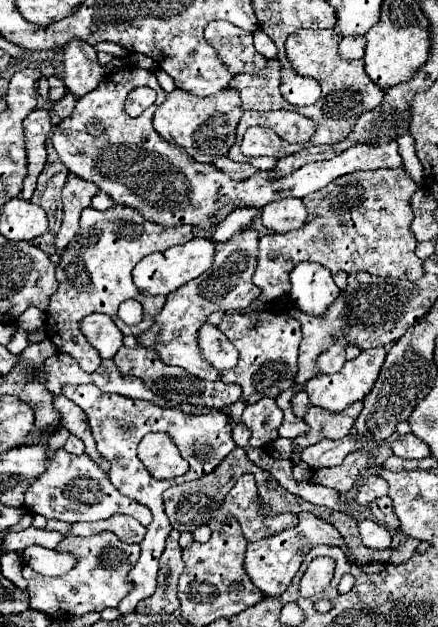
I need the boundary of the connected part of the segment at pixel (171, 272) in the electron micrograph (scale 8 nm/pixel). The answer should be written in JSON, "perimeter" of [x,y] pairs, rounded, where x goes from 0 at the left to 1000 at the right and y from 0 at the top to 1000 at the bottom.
{"perimeter":[[[443,378],[420,391],[402,391],[388,394],[379,400],[365,404],[342,404],[333,407],[301,432],[306,442],[306,455],[329,467],[329,470],[384,470],[393,464],[402,464],[411,455],[429,451],[434,445],[447,445],[452,439],[461,439],[466,432],[479,429],[484,413],[489,413],[489,384],[470,381],[470,378]]]}

